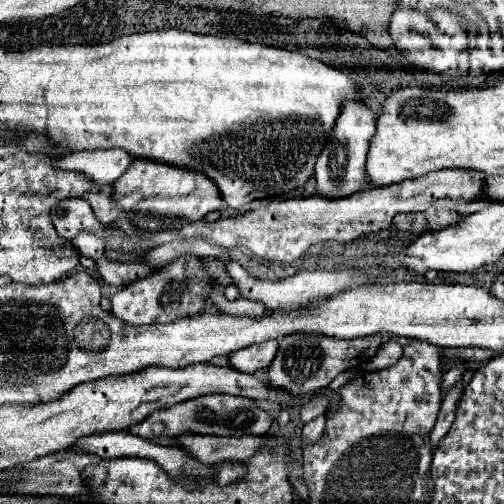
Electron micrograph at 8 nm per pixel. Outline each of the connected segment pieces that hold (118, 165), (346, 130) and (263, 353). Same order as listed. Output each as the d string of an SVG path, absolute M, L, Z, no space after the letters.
M111 148L111 150L83 150L83 152L71 152L63 156L57 166L79 170L85 176L89 176L97 184L111 184L119 176L127 172L127 168L135 162L135 156L125 152L123 148Z
M345 102L345 110L341 110L341 118L337 118L337 126L329 136L325 150L321 152L321 158L317 158L317 166L315 166L317 196L323 196L327 200L339 200L355 192L373 188L367 176L365 162L367 162L367 150L371 146L371 138L375 136L375 130L367 130L367 126L375 126L375 116L371 108L367 108L363 102Z
M267 340L261 344L251 344L247 348L241 348L229 356L229 366L241 372L257 372L267 368L275 354L277 354L279 342L277 340Z

